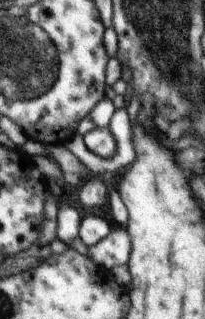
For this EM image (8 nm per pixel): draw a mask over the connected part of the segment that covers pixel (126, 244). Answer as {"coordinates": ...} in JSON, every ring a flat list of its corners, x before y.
{"coordinates":[[116,226,106,238,88,249,90,260,108,272,128,264,132,245,125,227]]}

